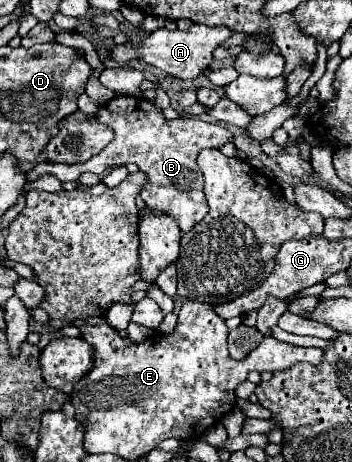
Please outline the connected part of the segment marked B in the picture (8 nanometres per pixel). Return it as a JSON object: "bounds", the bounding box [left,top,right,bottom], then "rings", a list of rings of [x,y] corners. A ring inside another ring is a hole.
{"bounds":[25,96,233,232],"rings":[[[115,96],[107,104],[103,104],[97,112],[97,120],[105,126],[109,126],[115,134],[115,138],[101,150],[97,156],[83,164],[65,166],[65,164],[51,164],[41,162],[35,164],[25,176],[29,182],[41,178],[43,174],[53,174],[61,182],[73,182],[83,172],[95,172],[103,174],[109,166],[123,166],[123,164],[137,164],[139,170],[147,174],[147,182],[141,190],[141,198],[151,210],[157,210],[165,216],[171,216],[181,232],[191,230],[201,218],[207,214],[209,206],[205,206],[205,194],[203,194],[203,178],[201,170],[197,166],[197,154],[205,148],[221,148],[227,142],[233,142],[233,132],[221,124],[205,122],[193,116],[181,116],[177,120],[167,120],[163,116],[163,110],[145,98],[135,96]]]}

